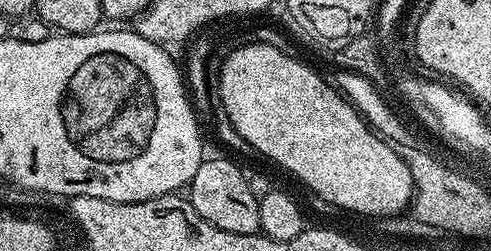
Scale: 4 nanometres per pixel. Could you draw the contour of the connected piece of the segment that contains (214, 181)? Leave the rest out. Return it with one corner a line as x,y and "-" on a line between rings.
223,155
219,159
203,161
197,167
197,175
193,175
189,186
189,200
193,211
201,215
213,227
221,227
221,231
233,231
233,235
249,235
260,232
259,198
251,190
247,182
247,173

